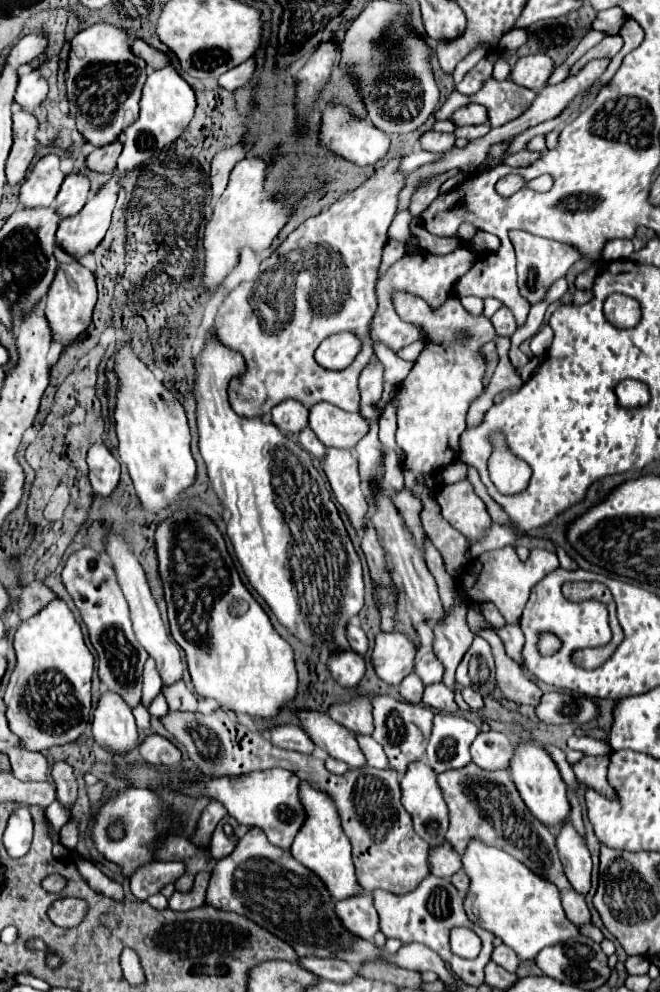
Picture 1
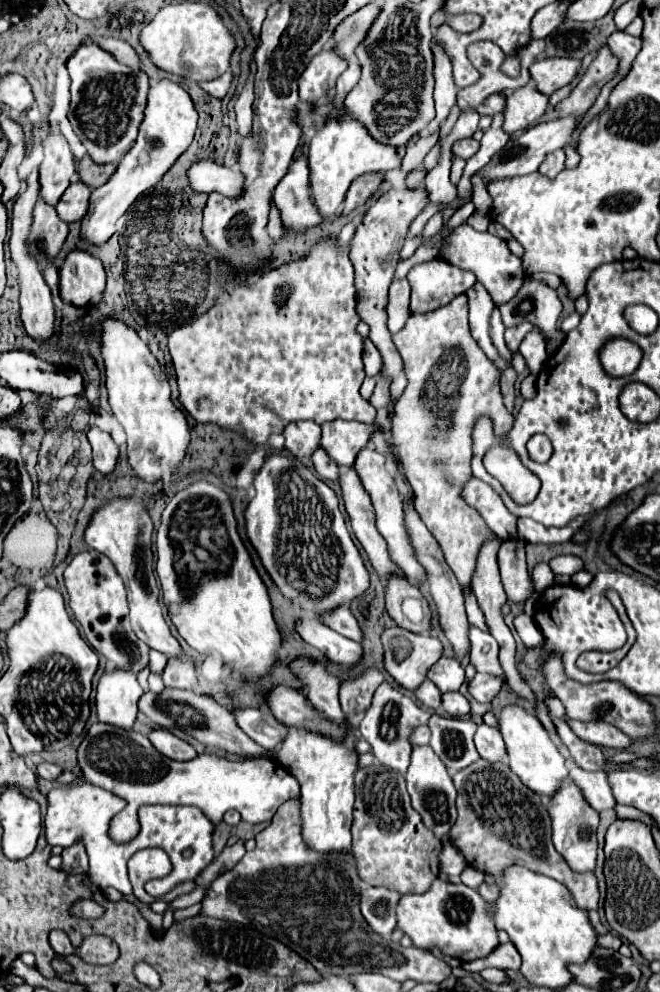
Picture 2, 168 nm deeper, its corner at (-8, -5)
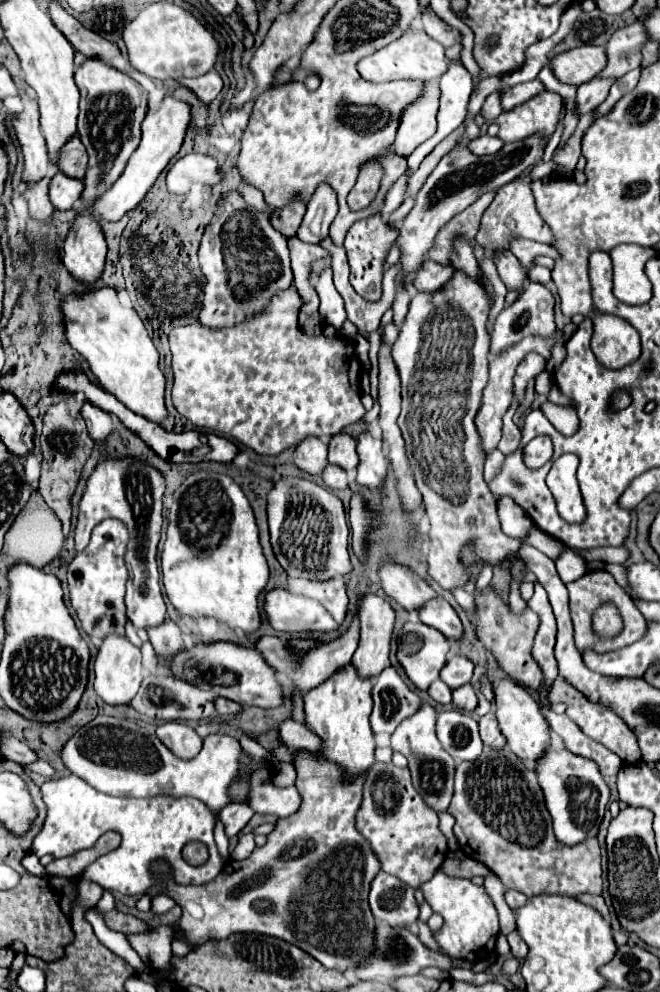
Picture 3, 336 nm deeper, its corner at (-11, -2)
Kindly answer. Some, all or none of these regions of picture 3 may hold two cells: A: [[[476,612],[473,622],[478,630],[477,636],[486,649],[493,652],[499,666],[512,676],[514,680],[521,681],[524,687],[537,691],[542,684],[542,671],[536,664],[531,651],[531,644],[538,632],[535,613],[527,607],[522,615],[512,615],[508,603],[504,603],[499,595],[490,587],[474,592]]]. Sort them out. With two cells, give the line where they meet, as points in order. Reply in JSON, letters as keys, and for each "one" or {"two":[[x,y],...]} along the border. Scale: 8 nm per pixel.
{"A":"one"}

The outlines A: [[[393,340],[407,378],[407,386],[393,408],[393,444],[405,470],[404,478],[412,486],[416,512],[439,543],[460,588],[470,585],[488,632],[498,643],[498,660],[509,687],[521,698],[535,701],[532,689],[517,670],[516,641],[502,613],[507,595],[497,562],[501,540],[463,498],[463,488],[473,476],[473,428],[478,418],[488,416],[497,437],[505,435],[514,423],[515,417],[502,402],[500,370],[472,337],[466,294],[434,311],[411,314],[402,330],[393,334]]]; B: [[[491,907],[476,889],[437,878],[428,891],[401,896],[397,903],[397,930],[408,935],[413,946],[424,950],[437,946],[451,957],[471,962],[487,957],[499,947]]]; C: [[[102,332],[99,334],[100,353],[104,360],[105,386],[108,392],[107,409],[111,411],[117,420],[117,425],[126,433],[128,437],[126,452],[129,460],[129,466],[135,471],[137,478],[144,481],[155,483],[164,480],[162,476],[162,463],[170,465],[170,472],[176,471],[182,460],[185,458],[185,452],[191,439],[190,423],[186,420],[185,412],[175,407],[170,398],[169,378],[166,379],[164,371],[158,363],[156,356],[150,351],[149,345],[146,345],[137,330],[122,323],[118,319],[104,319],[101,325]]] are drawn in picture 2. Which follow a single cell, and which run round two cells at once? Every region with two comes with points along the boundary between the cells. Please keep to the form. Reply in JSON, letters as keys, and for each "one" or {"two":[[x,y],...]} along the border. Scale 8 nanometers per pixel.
{"A":{"two":[[497,539],[487,541],[479,549],[470,585]]},"B":"one","C":"one"}

